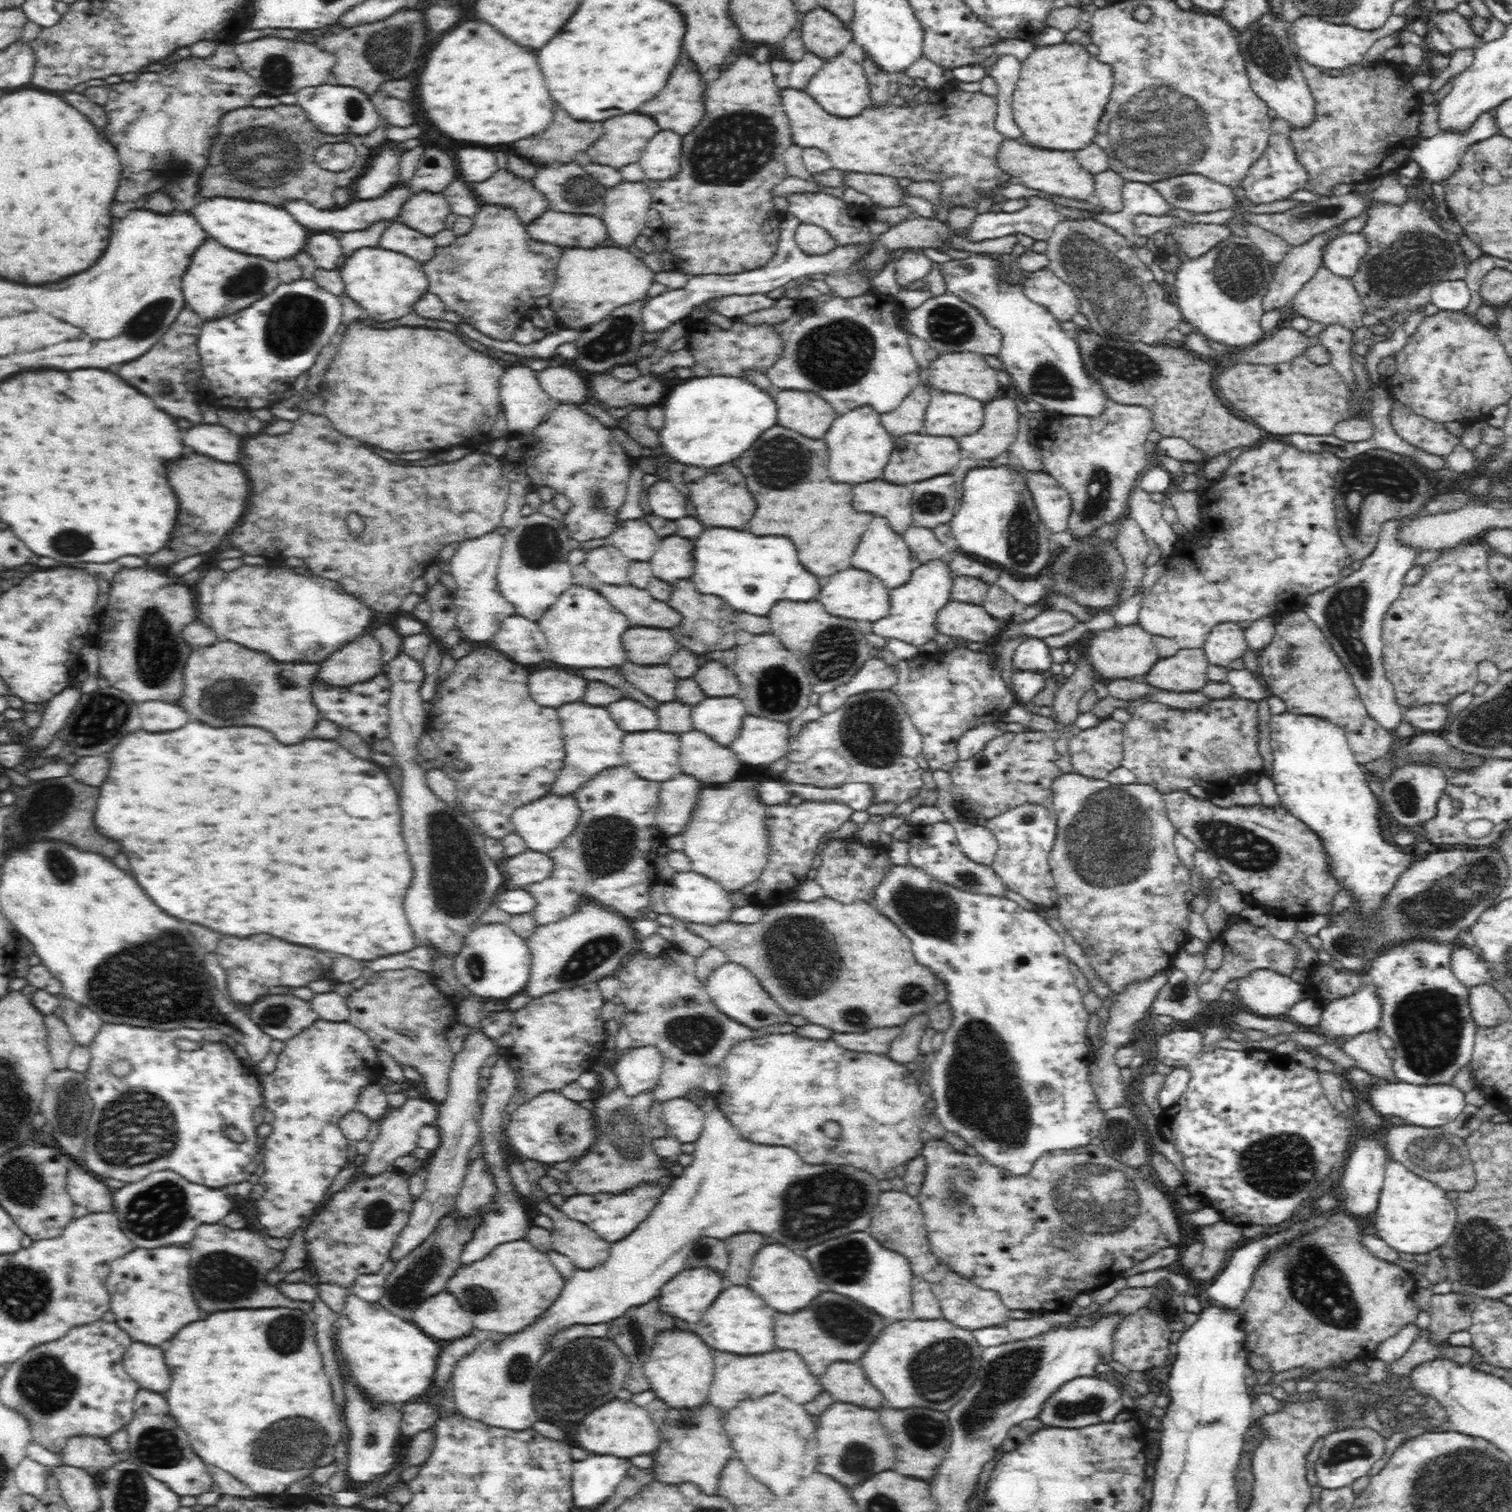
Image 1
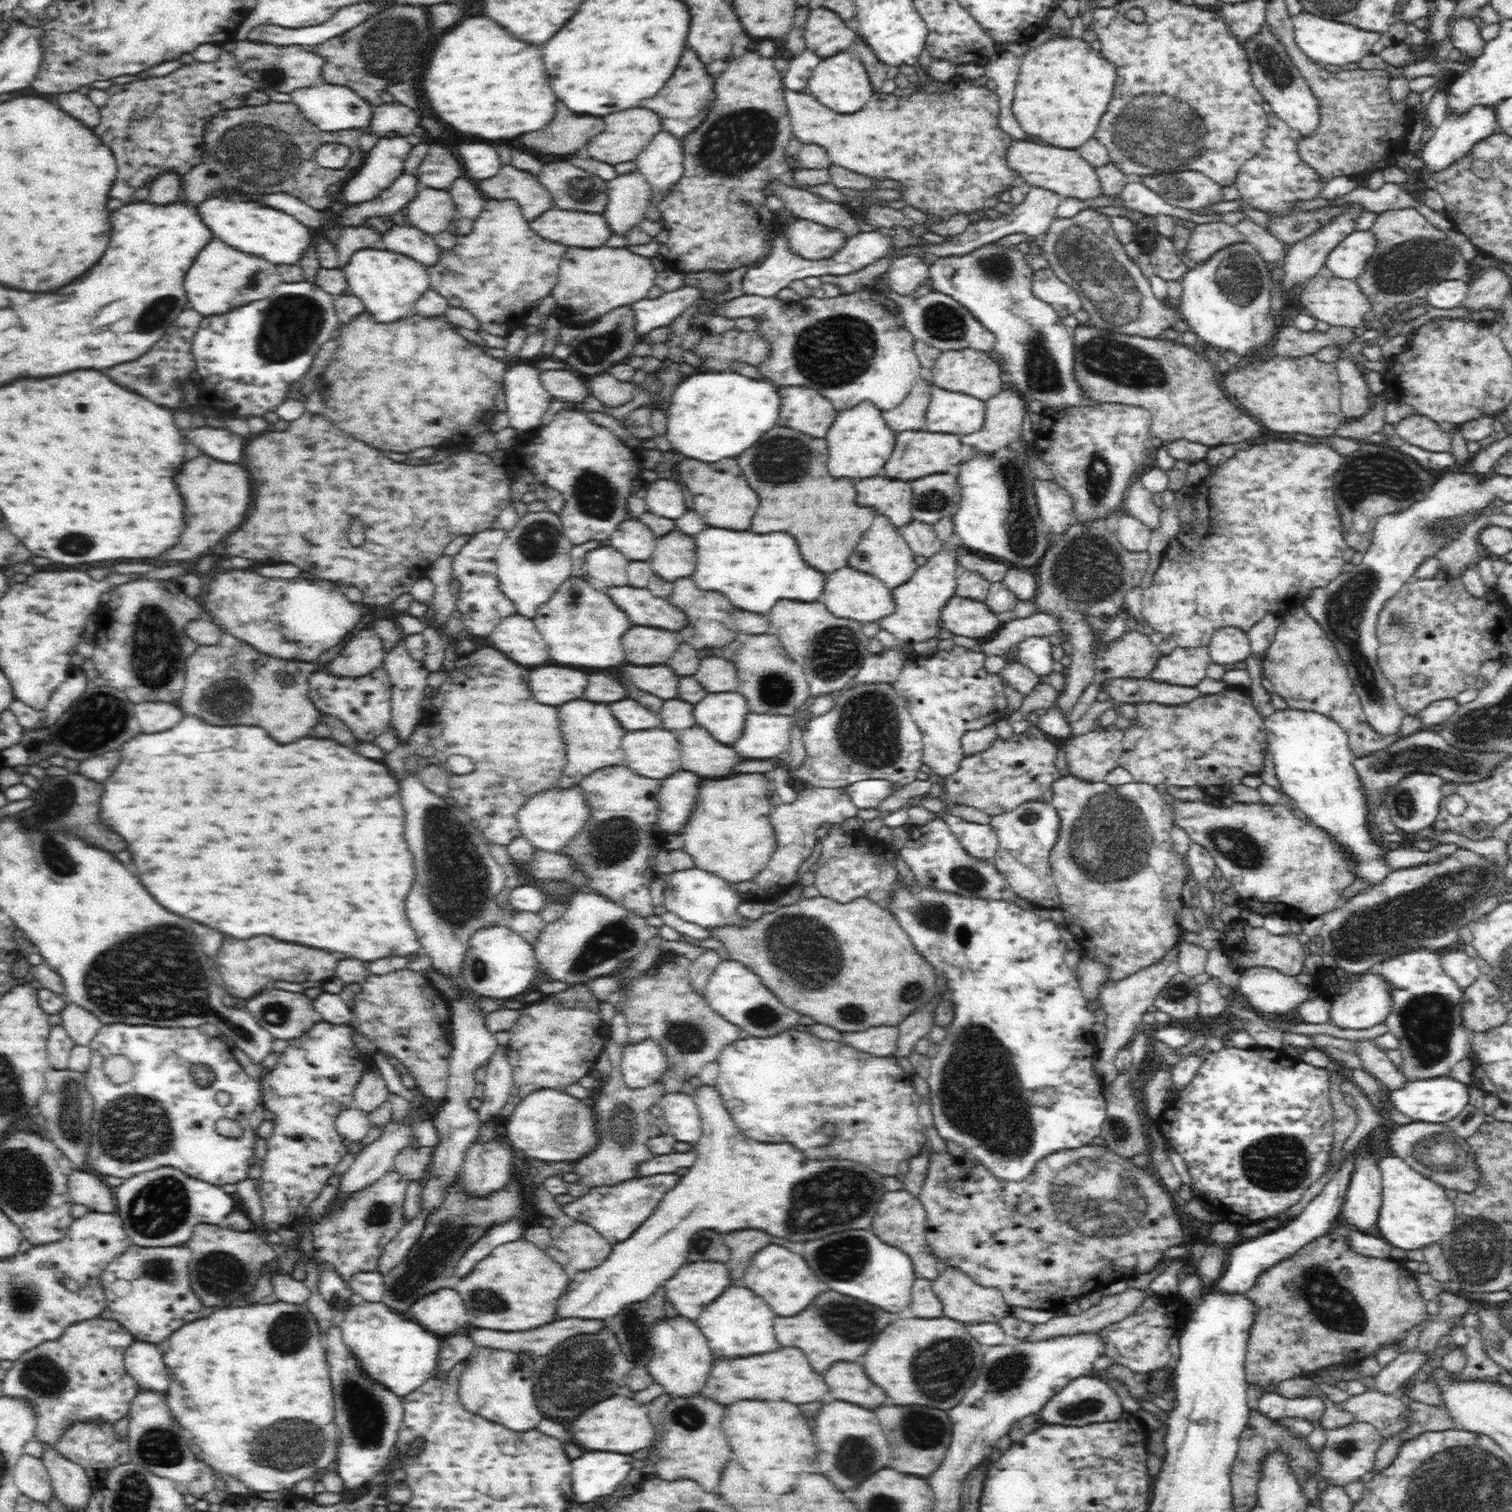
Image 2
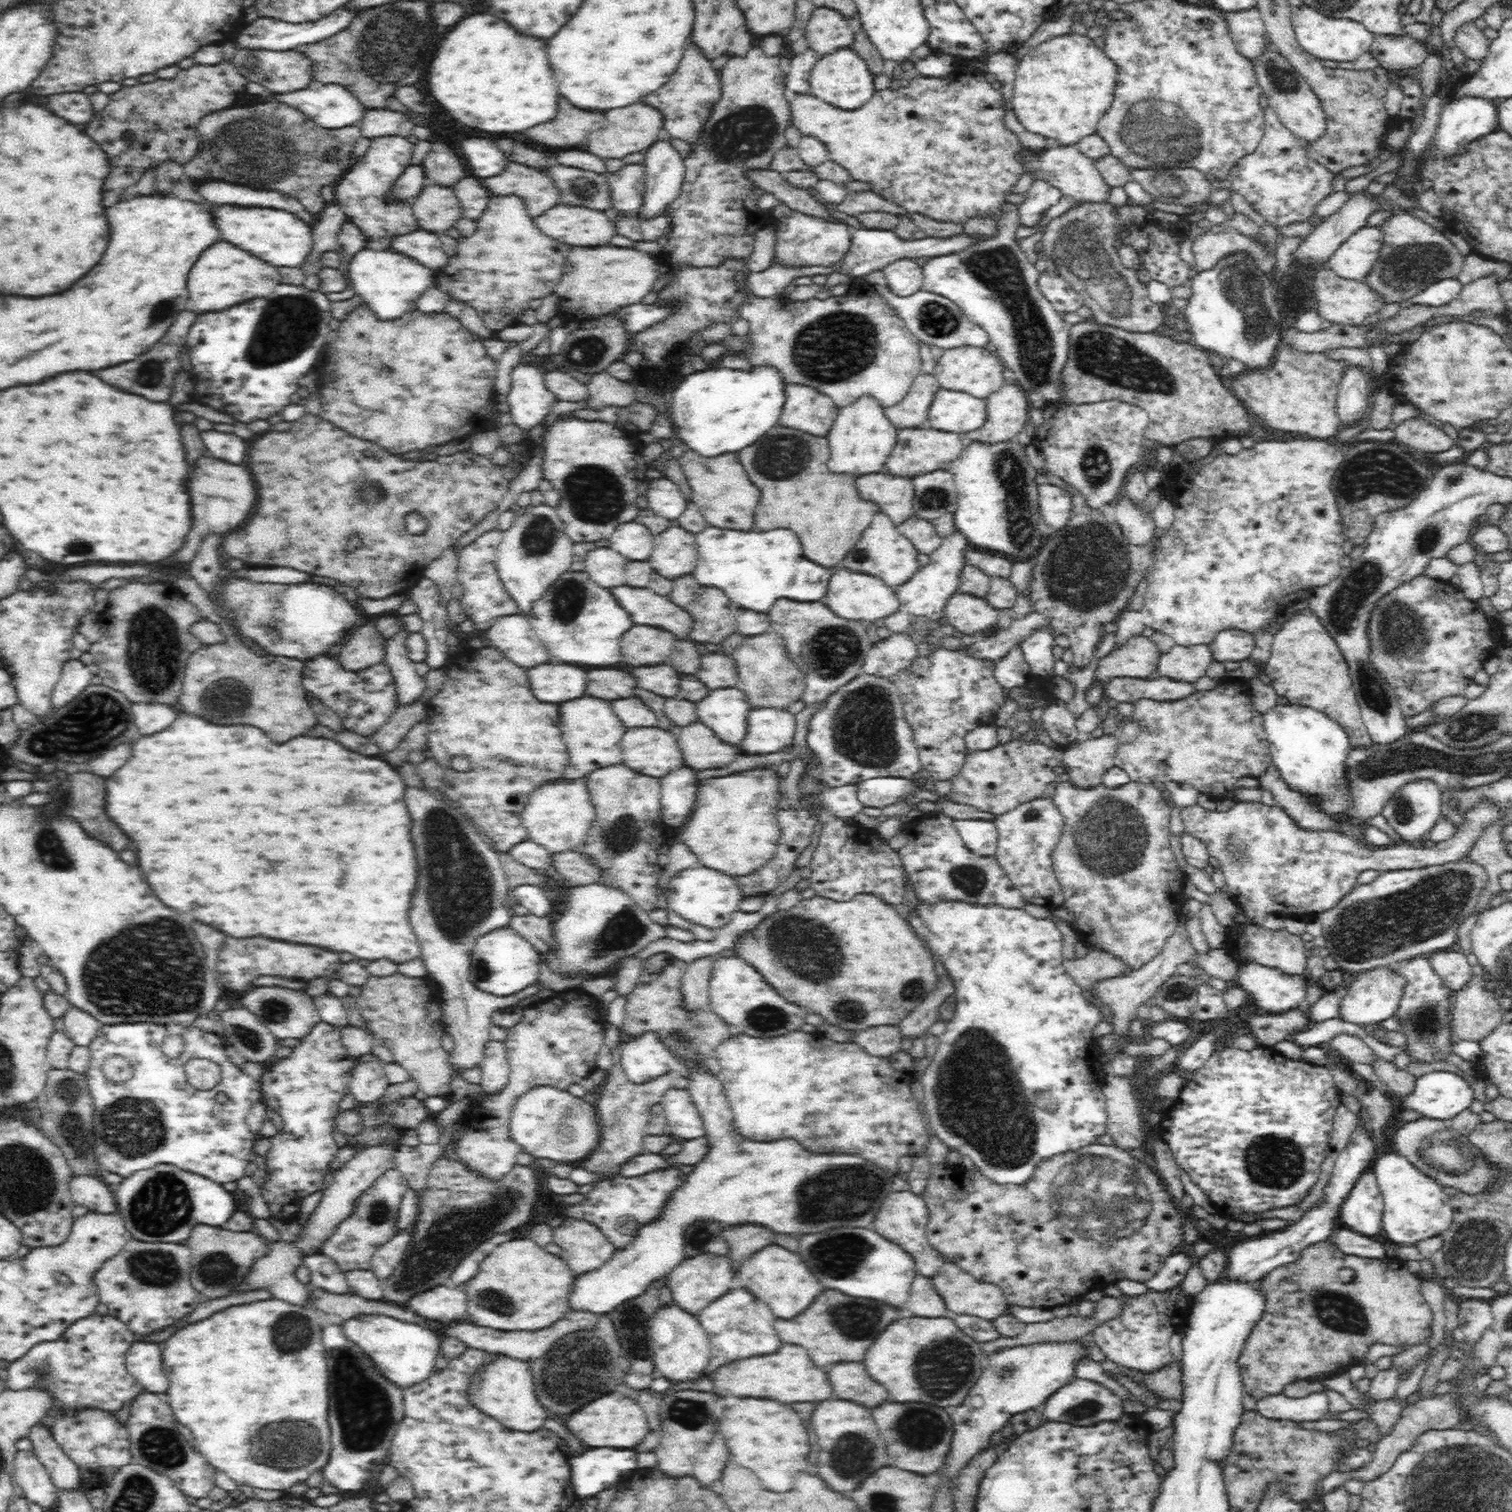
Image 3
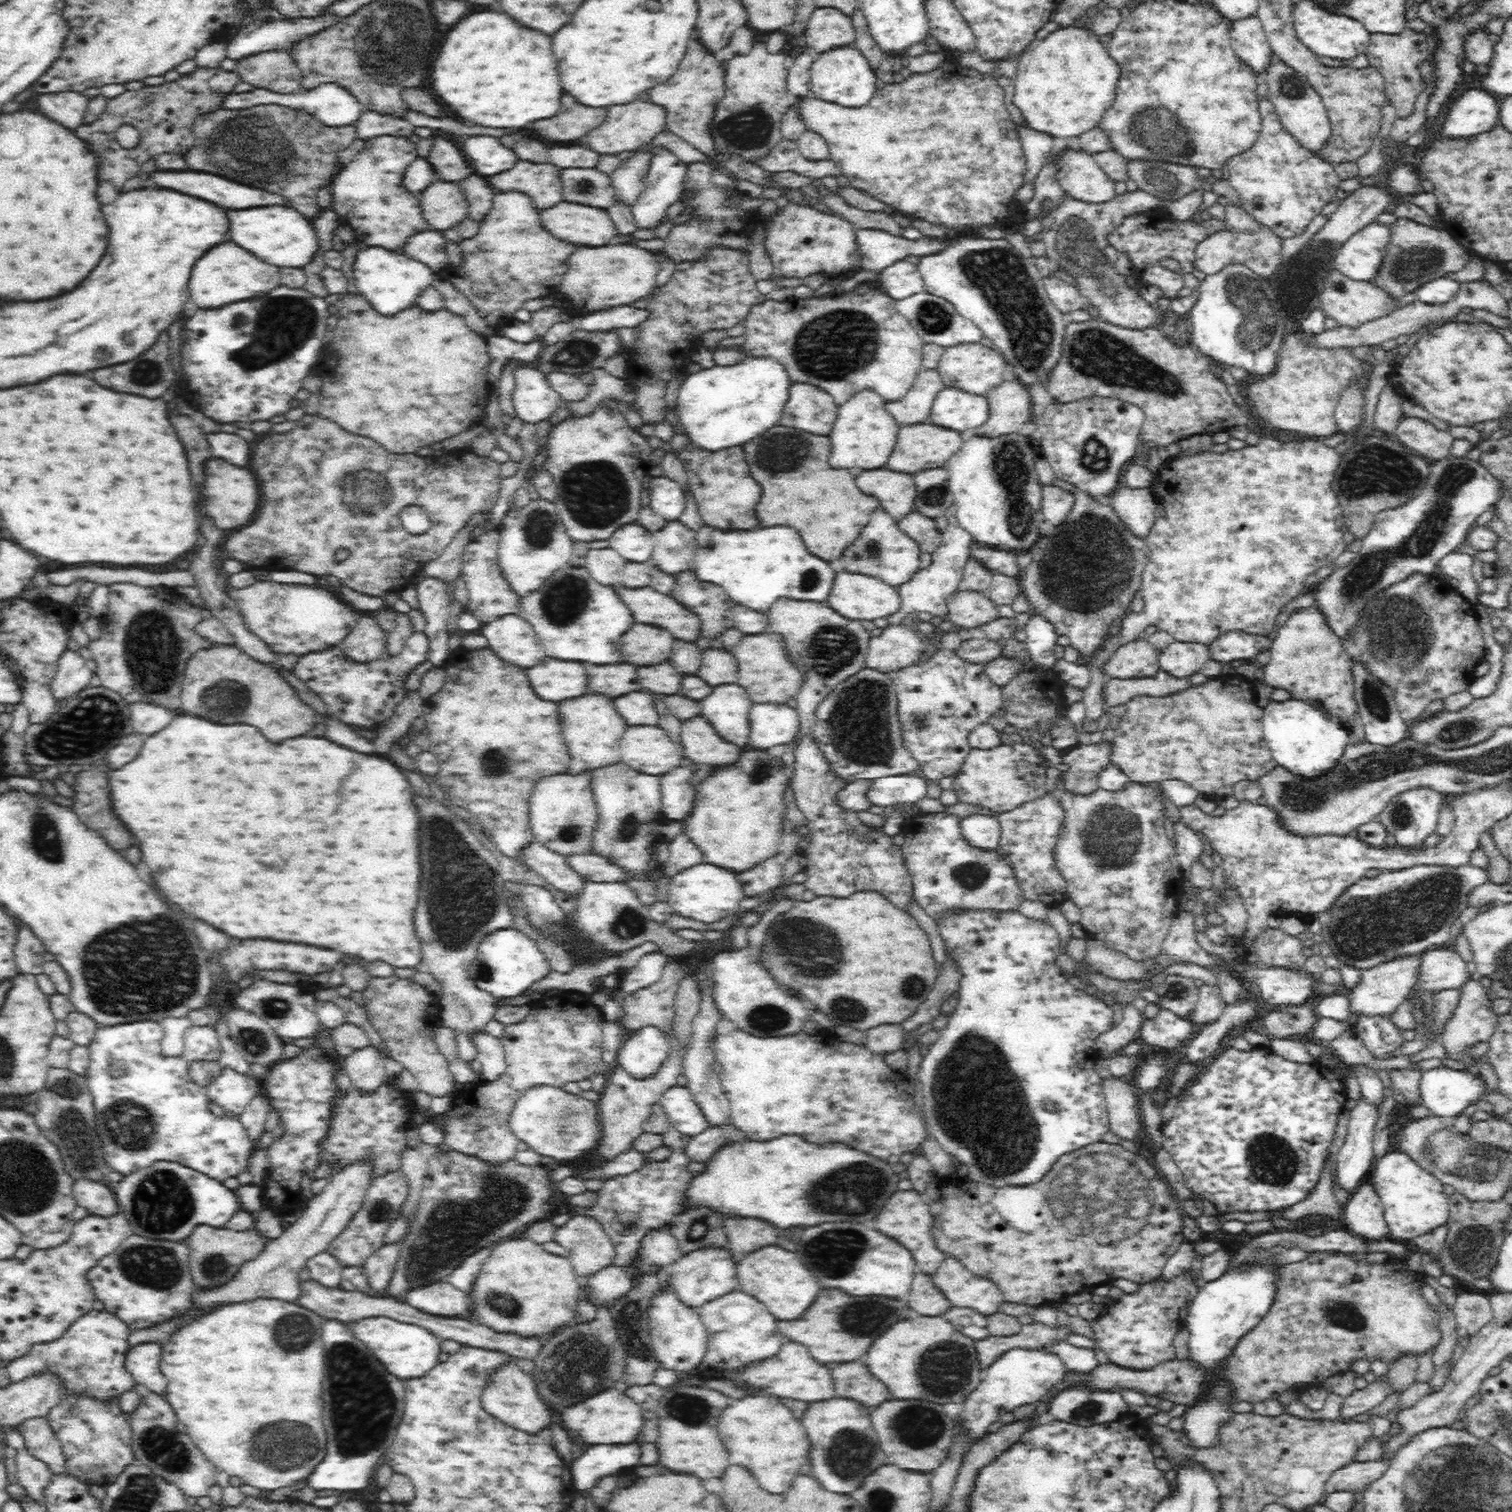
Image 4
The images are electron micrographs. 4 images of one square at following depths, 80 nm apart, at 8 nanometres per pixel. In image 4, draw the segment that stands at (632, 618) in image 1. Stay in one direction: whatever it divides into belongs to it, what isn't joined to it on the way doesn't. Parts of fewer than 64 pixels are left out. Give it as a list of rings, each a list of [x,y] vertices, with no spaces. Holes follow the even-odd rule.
[[[614,588],[634,620],[640,624],[652,624],[666,628],[680,640],[696,641],[700,630],[700,619],[674,598],[654,592],[652,588]]]

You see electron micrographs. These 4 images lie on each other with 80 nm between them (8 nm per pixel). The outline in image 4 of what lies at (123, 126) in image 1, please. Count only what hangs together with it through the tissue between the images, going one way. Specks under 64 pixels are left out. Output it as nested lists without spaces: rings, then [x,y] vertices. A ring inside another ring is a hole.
[[[220,65],[214,68],[198,66],[188,74],[180,74],[178,80],[165,81],[158,86],[145,85],[139,90],[126,89],[119,96],[107,99],[106,109],[97,120],[76,128],[102,159],[102,176],[99,176],[99,180],[122,190],[130,178],[143,175],[141,170],[148,160],[158,160],[163,154],[170,153],[182,159],[188,157],[189,150],[196,144],[194,124],[200,117],[224,108],[226,98],[236,94],[234,88],[240,82],[243,80],[235,70],[224,70]],[[124,125],[138,130],[139,142],[130,149],[123,148],[116,140],[116,130]]]

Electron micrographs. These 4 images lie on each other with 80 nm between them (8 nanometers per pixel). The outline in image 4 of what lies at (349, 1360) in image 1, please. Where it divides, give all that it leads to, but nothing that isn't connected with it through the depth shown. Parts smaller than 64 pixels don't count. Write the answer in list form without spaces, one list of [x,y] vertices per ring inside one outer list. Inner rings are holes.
[[[387,1316],[360,1318],[346,1322],[344,1325],[356,1340],[372,1351],[372,1358],[382,1363],[386,1373],[392,1374],[398,1380],[413,1381],[425,1377],[426,1373],[439,1363],[438,1356],[441,1353],[442,1340],[421,1326],[392,1320]]]

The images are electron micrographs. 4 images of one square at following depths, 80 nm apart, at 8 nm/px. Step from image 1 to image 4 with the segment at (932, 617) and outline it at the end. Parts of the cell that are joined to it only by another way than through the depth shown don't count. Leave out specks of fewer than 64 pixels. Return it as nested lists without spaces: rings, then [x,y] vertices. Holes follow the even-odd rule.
[[[954,506],[945,512],[949,523],[947,529],[943,532],[942,542],[931,553],[931,564],[927,568],[916,572],[909,582],[897,587],[901,608],[899,612],[886,618],[890,626],[911,625],[914,616],[920,614],[920,612],[926,612],[926,614],[933,617],[946,618],[949,599],[958,592],[962,581],[962,570],[970,559],[970,545],[974,543],[970,535],[960,528],[960,525],[956,522],[954,512]],[[908,614],[910,614],[910,618],[908,618]],[[906,620],[910,620],[910,622],[906,622]]]

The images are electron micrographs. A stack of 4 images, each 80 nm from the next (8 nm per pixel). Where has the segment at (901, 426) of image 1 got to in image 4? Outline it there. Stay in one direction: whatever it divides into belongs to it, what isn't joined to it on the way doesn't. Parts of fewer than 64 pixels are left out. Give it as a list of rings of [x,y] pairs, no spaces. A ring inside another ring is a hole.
[[[922,369],[913,387],[900,400],[885,405],[886,412],[898,426],[922,424],[928,420],[933,400],[941,390],[944,386],[936,370]]]

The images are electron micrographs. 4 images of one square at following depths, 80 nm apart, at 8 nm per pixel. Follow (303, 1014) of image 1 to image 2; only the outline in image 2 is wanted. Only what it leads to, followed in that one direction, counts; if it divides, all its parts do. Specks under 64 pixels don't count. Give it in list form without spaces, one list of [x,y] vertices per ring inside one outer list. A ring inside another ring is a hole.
[[[274,988],[251,998],[246,1008],[250,1016],[278,1040],[296,1038],[323,1020],[304,994]]]

